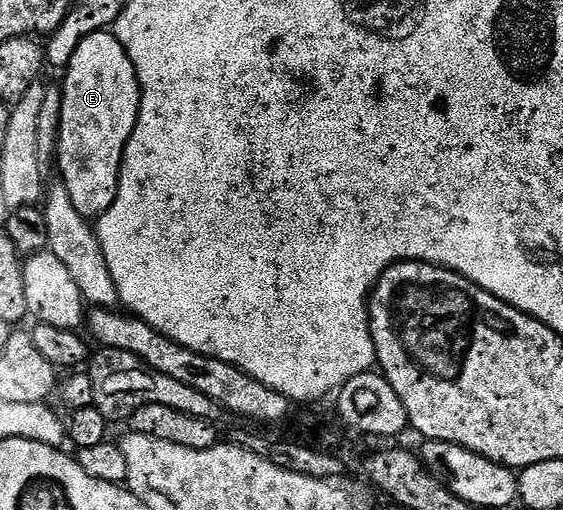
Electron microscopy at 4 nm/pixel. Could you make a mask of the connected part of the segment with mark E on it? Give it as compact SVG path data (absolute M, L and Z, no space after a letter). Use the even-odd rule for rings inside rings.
M112 32L92 34L91 36L84 38L75 48L75 56L71 56L68 66L66 66L63 71L63 77L65 77L65 87L63 87L61 93L59 93L59 99L62 102L62 120L60 137L57 139L55 166L56 169L61 169L59 178L60 181L64 182L67 192L71 196L71 204L75 204L75 209L85 218L96 220L109 211L111 204L115 204L115 196L117 195L117 189L119 188L123 152L125 151L127 140L135 128L137 117L139 116L139 108L141 107L141 85L137 83L137 73L131 64L131 60L127 56L127 52L123 48L123 44L119 44L117 35Z

